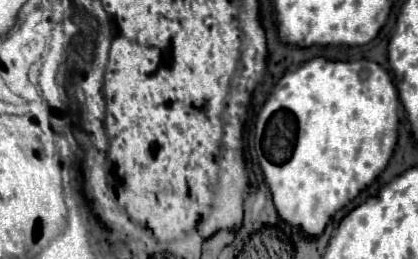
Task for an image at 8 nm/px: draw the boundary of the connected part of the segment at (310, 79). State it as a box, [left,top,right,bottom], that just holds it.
[256,59,400,235]

